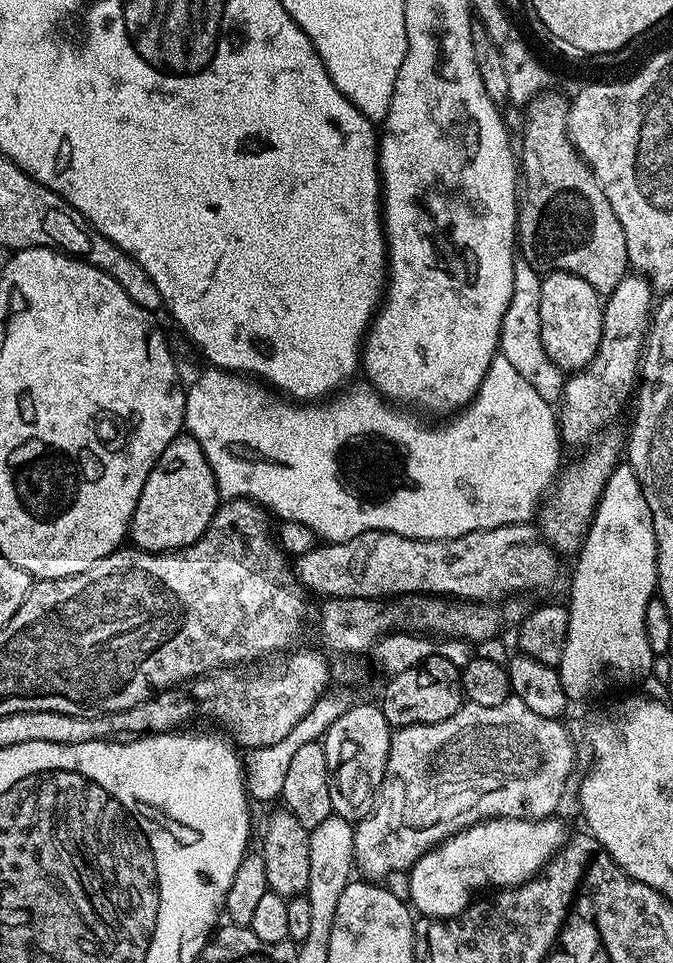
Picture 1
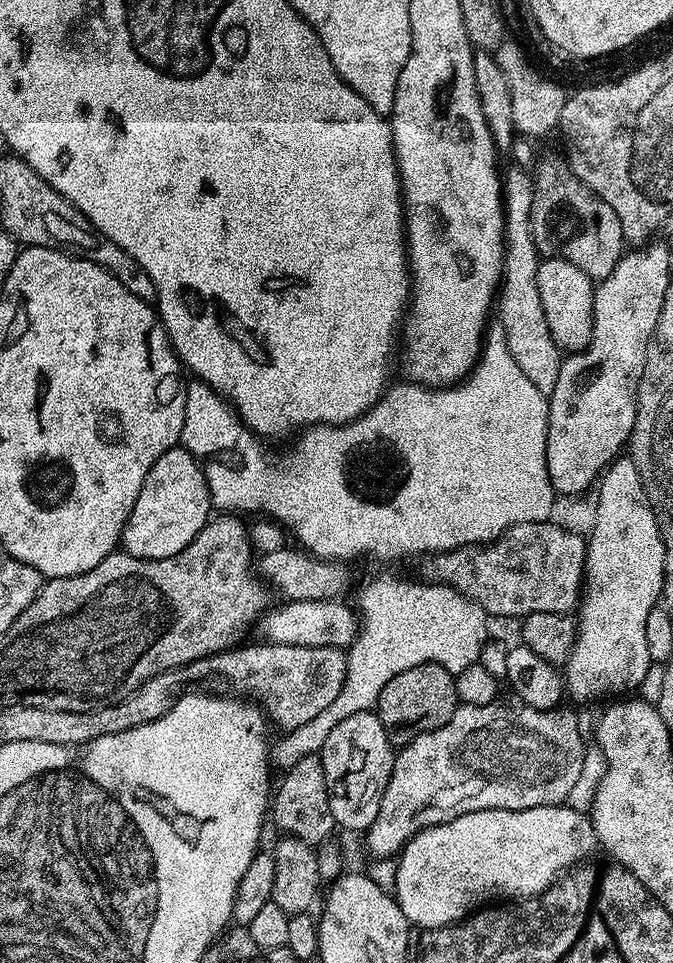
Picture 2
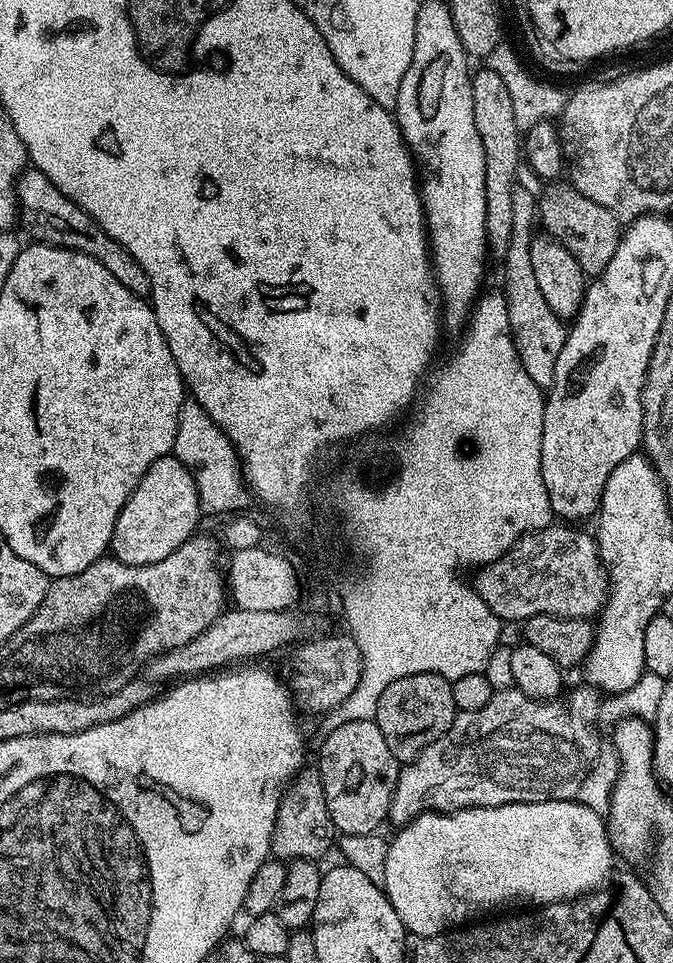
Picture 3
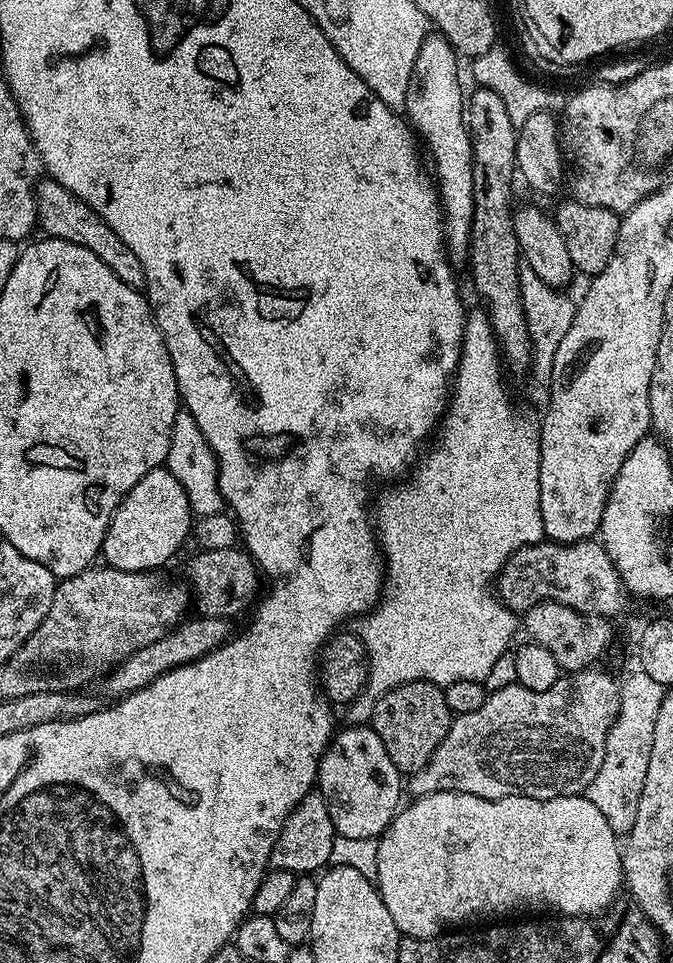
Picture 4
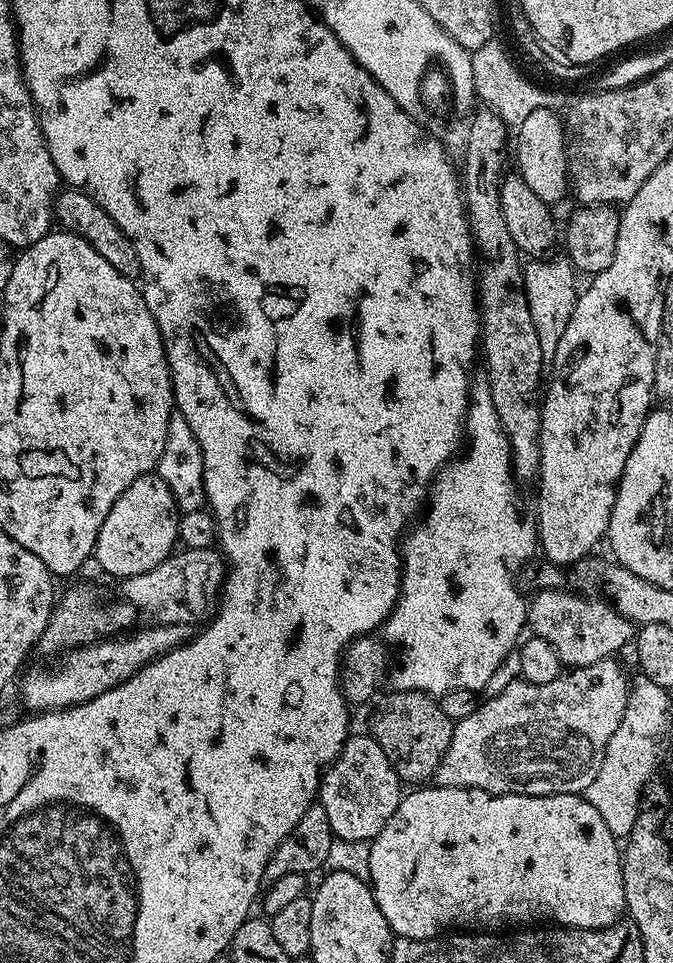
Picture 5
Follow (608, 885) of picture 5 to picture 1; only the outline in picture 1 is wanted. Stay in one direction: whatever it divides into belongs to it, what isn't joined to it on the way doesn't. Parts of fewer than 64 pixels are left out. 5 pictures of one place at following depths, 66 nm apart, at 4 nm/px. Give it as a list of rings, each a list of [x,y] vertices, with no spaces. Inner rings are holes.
[[[552,816],[544,820],[494,818],[465,828],[436,845],[409,869],[413,909],[426,918],[448,919],[473,903],[482,888],[516,887],[531,880],[563,847],[568,837],[563,824]]]

